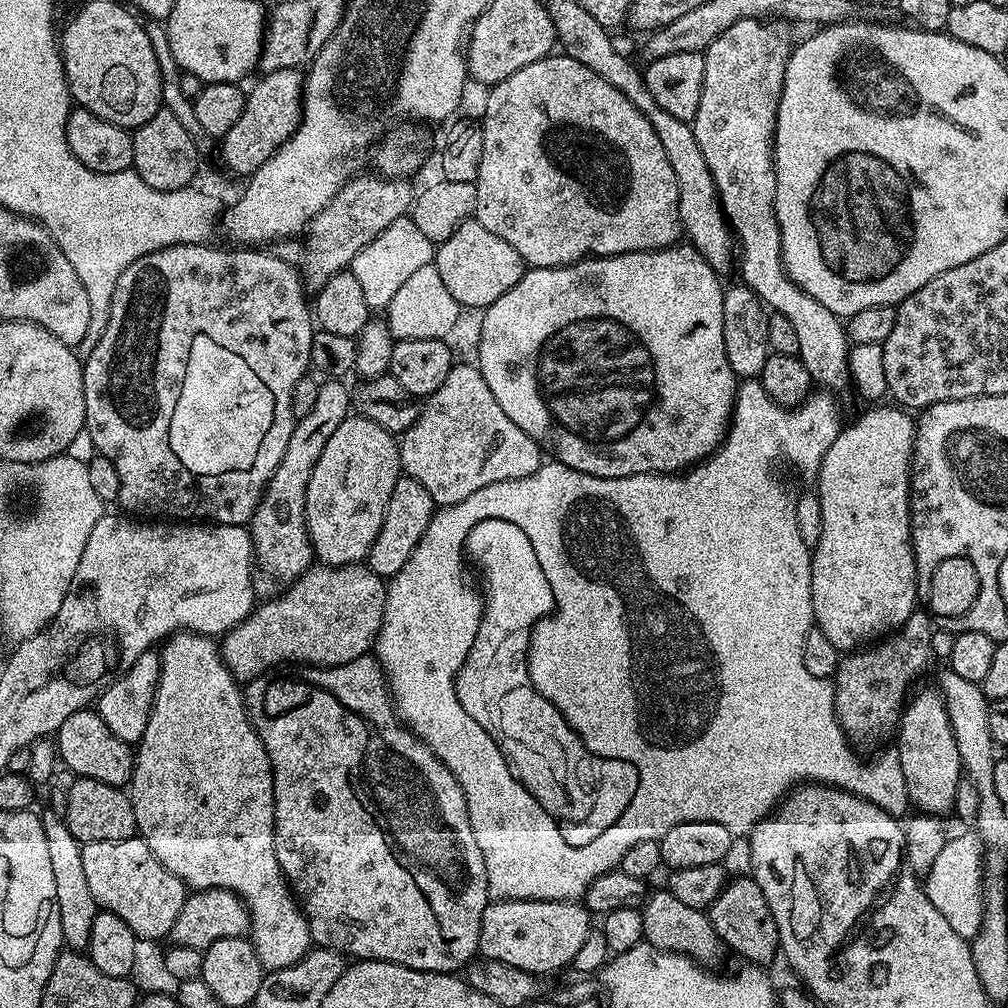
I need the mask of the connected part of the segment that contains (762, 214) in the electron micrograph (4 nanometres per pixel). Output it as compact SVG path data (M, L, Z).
M767 19L737 20L724 33L714 38L710 50L703 53L704 81L702 82L702 98L698 102L698 114L690 121L690 123L694 130L694 138L698 138L698 146L702 150L702 158L706 158L706 166L710 166L710 174L716 183L716 193L720 196L720 208L724 212L725 218L728 220L728 226L732 229L732 235L735 243L738 245L738 272L740 268L741 276L739 279L745 287L752 289L772 312L782 314L782 318L790 318L790 323L792 323L795 332L798 334L800 361L804 363L806 370L810 370L813 381L815 381L821 389L837 390L836 388L849 387L850 384L850 373L848 371L850 341L845 325L842 323L841 317L835 316L830 310L826 310L826 306L822 306L822 302L810 298L810 294L806 294L802 291L802 289L788 277L788 272L784 269L782 238L780 237L780 227L778 226L778 218L776 217L776 166L772 158L772 145L776 135L776 111L778 110L778 102L780 101L780 95L782 94L786 66L788 65L788 58L791 56L794 47L792 32L788 28L791 27L789 27L787 23L769 22Z

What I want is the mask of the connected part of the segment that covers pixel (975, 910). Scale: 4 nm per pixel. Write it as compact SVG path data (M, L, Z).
M972 830L965 836L949 839L947 846L938 854L934 866L928 871L926 883L923 885L923 892L934 902L934 910L950 922L954 934L962 939L971 942L980 933L980 923L984 913L984 878L986 869L984 857L986 849L977 833Z

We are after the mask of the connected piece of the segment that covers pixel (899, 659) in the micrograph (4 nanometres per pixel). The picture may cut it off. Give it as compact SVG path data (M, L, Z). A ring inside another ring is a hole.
M923 611L913 612L904 625L887 638L861 647L840 661L834 677L836 716L857 749L872 748L899 729L900 718L913 691L912 680L918 679L927 670L928 660L933 659L934 620L927 611Z

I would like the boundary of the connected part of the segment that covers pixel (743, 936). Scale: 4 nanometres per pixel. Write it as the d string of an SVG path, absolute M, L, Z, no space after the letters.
M744 874L737 880L729 879L724 889L714 898L712 905L706 910L708 920L720 935L721 941L728 944L738 955L752 966L768 966L780 952L780 935L774 922L774 914L770 914L770 906L766 906L766 898L751 875Z

